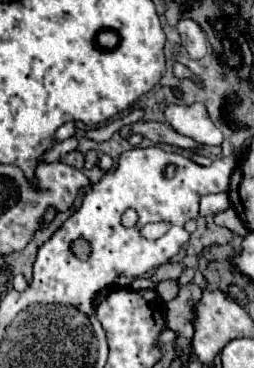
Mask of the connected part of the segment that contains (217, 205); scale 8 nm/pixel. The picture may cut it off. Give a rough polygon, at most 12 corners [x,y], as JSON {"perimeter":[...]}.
{"perimeter":[[226,192],[208,194],[200,200],[200,216],[230,208]]}

